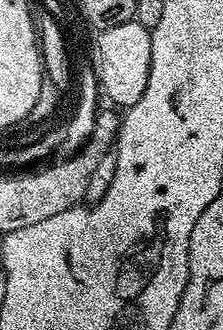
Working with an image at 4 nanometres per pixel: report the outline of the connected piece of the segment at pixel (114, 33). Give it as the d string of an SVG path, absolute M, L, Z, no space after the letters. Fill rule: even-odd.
M139 21L117 23L117 27L100 29L94 34L95 63L94 74L102 96L108 97L115 107L130 107L145 95L145 87L149 83L149 67L151 66L151 30L146 29Z

